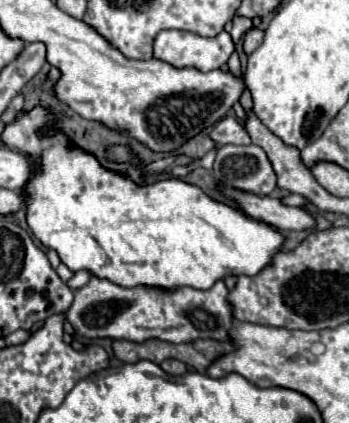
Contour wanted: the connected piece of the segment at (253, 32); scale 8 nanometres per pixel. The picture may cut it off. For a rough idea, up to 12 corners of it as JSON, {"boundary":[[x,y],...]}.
{"boundary":[[249,29],[243,37],[243,51],[251,55],[263,41],[261,29]]}

